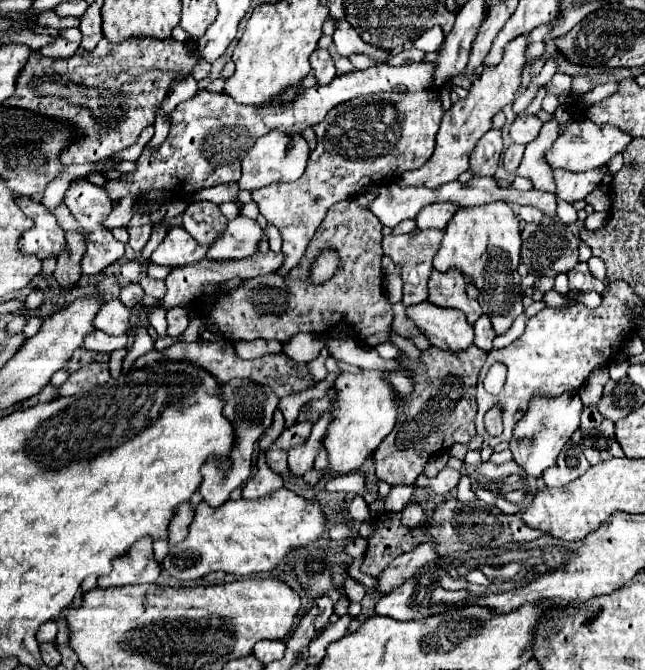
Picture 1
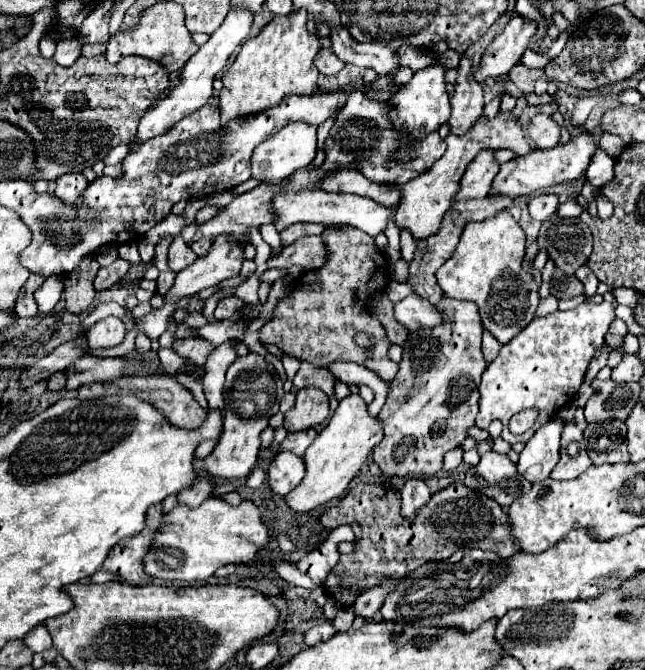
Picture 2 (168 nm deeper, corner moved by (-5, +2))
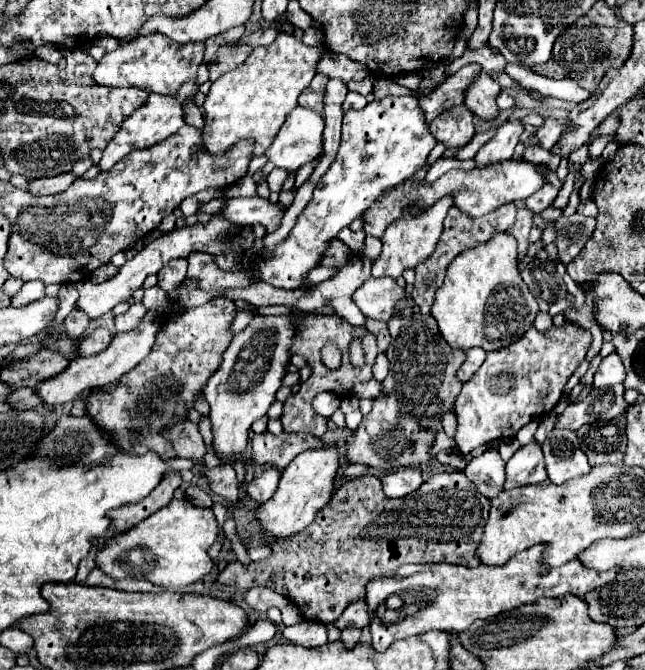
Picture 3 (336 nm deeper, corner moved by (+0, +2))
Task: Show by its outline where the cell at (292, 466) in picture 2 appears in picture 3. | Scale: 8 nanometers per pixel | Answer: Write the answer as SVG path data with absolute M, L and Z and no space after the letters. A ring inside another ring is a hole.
M269 468L269 470L265 470L261 476L253 478L249 484L243 484L247 496L249 496L251 500L255 500L255 502L265 502L265 500L269 500L269 498L275 494L275 490L277 490L279 474L281 474L281 472L279 472L277 468Z

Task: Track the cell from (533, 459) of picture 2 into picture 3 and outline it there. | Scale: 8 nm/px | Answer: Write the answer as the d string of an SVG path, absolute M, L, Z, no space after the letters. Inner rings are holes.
M531 442L523 448L519 448L505 466L505 490L511 490L515 486L527 486L527 484L539 484L547 478L545 462L541 446Z

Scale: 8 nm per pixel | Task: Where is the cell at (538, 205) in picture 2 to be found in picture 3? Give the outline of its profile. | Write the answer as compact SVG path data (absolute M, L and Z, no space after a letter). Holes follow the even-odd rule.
M543 184L543 188L539 188L539 192L535 192L533 196L529 196L525 202L527 202L527 208L535 214L543 212L545 208L549 208L557 196L557 188L553 188L551 184Z

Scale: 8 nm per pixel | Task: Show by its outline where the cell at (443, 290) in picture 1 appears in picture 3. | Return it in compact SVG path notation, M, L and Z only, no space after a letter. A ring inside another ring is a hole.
M393 316L387 326L391 332L391 346L387 348L391 366L387 378L381 382L381 396L373 402L371 414L367 414L359 428L345 438L345 460L349 464L365 464L385 472L395 470L395 466L419 466L431 460L429 448L433 446L435 432L441 430L441 416L443 412L453 410L453 402L461 392L461 382L457 380L455 372L465 362L463 350L451 350L449 344L445 344L433 316L423 316L421 324L409 324L409 318Z

